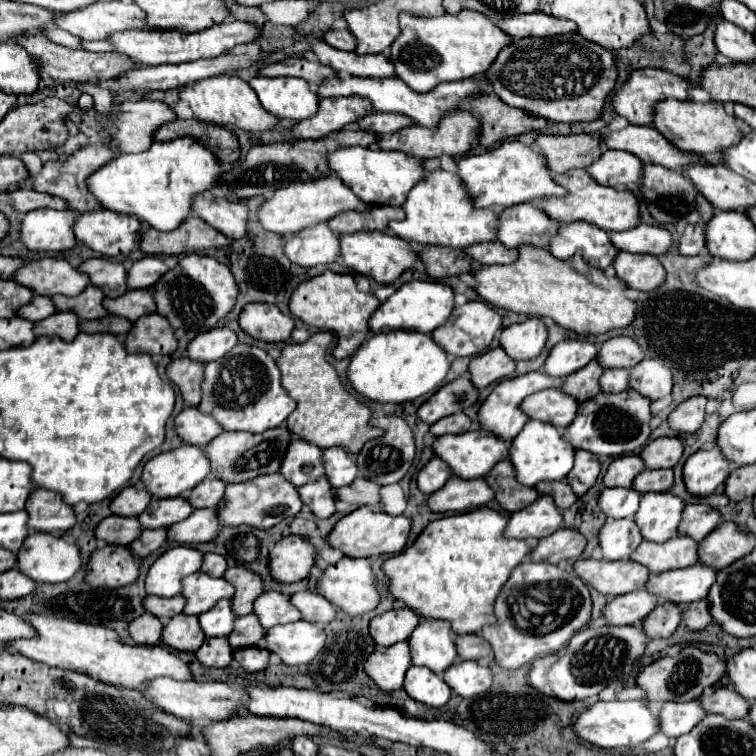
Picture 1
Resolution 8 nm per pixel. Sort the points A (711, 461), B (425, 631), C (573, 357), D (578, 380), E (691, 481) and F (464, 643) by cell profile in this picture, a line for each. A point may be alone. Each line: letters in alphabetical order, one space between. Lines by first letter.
A E
B
C
D
F

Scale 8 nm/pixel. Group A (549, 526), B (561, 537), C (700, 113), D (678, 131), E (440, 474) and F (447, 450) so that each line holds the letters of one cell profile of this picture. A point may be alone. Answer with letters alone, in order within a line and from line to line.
A
B
C D
E
F

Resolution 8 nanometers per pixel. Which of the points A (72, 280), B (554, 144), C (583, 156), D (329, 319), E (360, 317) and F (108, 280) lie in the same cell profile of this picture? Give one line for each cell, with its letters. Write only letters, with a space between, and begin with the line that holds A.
A
B C
D E
F

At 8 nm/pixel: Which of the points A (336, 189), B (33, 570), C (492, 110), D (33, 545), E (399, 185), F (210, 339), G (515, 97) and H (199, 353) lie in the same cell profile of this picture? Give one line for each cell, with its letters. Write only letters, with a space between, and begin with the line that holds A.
A
B D
C
E
F H
G

